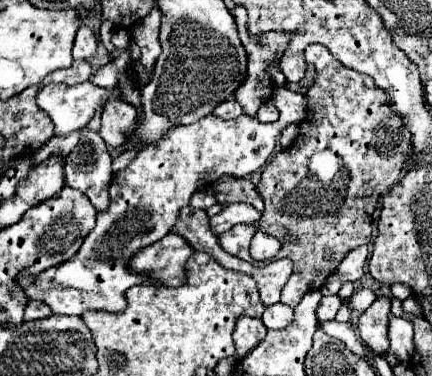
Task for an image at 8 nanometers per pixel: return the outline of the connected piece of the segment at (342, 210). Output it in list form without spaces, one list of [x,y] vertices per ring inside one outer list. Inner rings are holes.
[[[318,44],[306,48],[306,60],[316,66],[318,78],[306,92],[306,118],[300,122],[300,132],[296,140],[276,158],[272,158],[260,174],[256,190],[264,200],[264,212],[256,226],[238,224],[230,232],[218,236],[224,252],[246,260],[258,268],[264,268],[280,258],[292,260],[294,274],[282,290],[282,304],[288,304],[290,308],[296,308],[296,304],[308,290],[322,288],[326,280],[336,274],[338,264],[350,250],[370,244],[374,230],[372,214],[378,208],[378,198],[398,182],[404,162],[408,160],[408,154],[412,150],[412,134],[406,130],[402,116],[398,116],[390,108],[386,92],[382,92],[374,84],[372,76],[342,68],[342,64],[338,64],[334,56],[330,56],[330,52]],[[256,230],[268,232],[270,236],[280,240],[282,248],[274,258],[258,262],[250,256],[250,240],[254,238]]]

